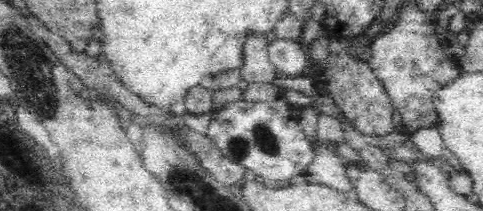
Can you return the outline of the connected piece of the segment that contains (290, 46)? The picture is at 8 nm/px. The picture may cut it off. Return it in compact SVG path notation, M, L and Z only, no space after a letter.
M277 38L269 44L268 54L277 72L286 77L304 75L310 67L299 42Z

